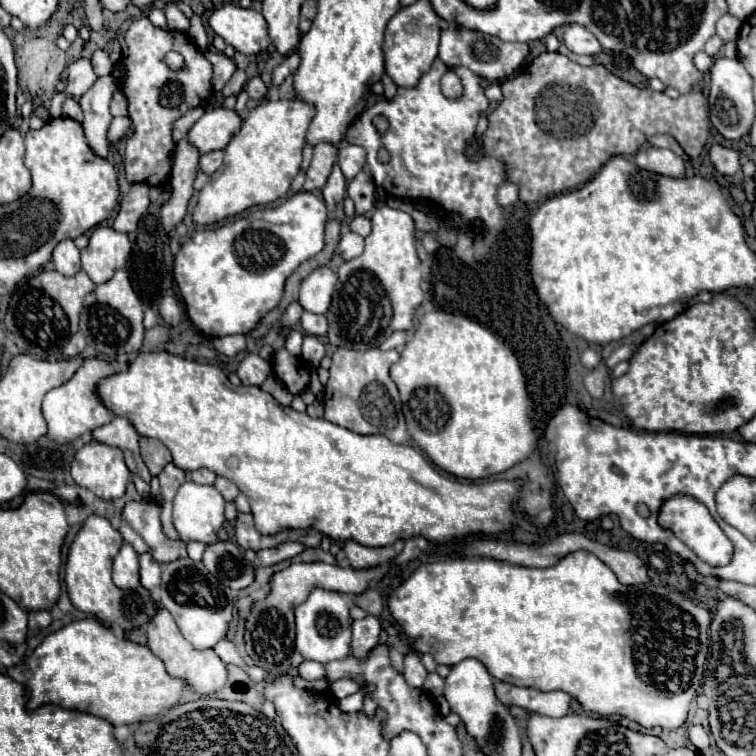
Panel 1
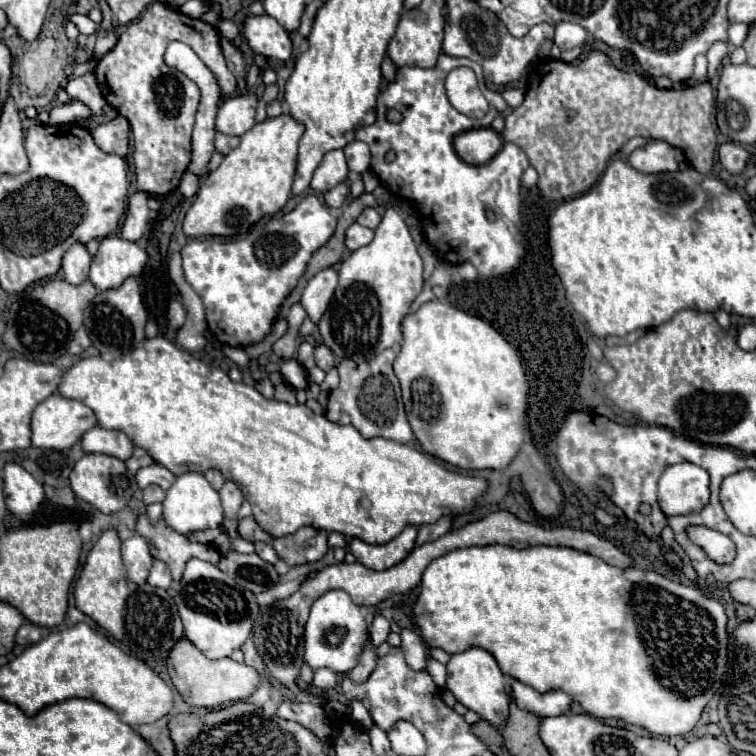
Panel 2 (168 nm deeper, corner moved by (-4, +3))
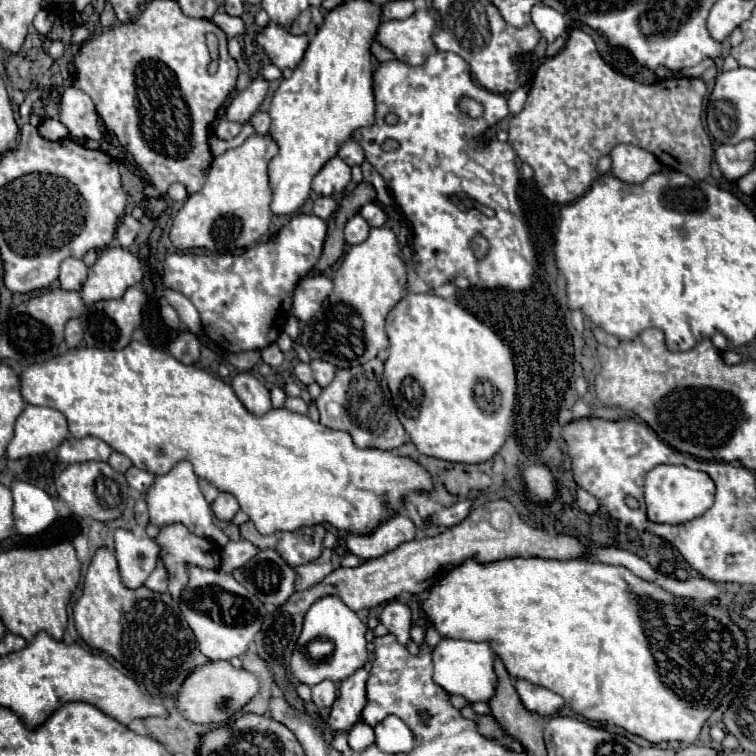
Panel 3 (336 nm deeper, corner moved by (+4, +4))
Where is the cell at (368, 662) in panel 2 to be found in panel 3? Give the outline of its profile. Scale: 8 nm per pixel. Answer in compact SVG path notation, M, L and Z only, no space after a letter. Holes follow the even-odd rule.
M358 669L340 683L340 697L332 705L328 719L328 725L334 733L346 733L360 721L362 709L366 705L366 679L368 671Z

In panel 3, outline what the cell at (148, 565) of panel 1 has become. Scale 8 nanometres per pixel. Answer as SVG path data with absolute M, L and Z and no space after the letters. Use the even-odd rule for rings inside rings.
M158 563L158 567L152 571L152 575L146 579L144 585L152 591L164 593L168 589L168 571L166 571L166 567L162 563Z

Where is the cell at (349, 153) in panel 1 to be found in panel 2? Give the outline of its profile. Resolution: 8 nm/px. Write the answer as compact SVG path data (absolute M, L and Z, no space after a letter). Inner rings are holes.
M350 142L344 148L344 156L348 162L348 170L352 174L364 174L370 168L370 148L364 142Z

